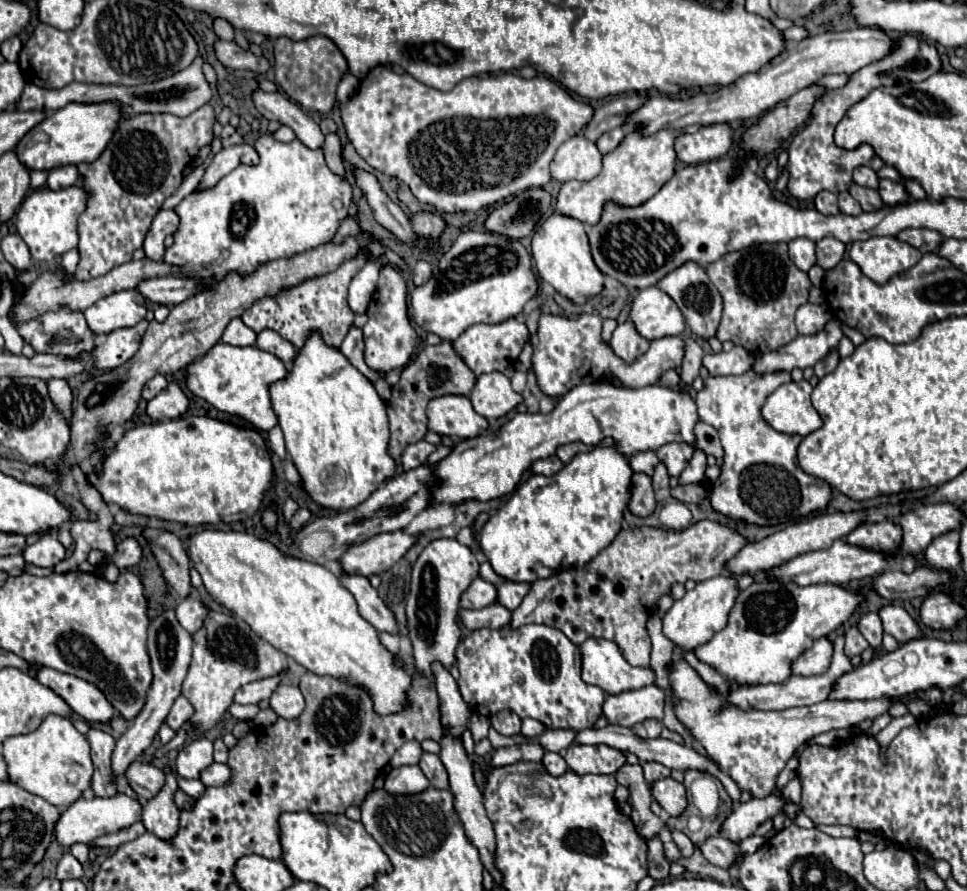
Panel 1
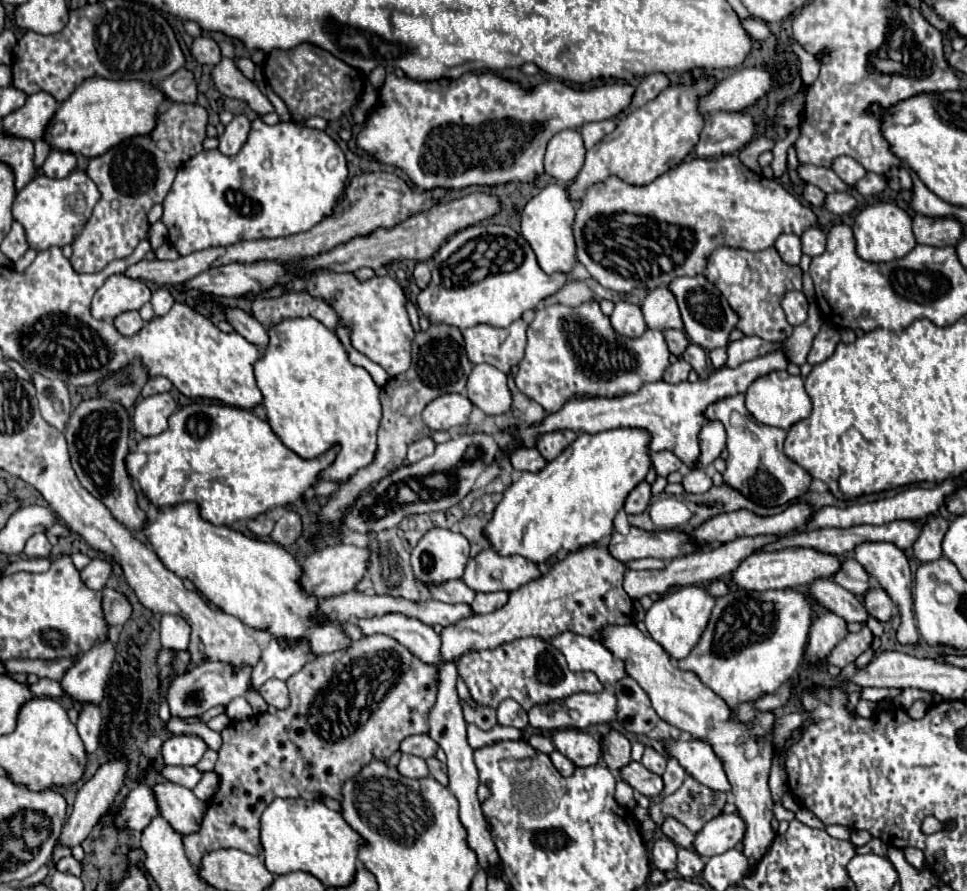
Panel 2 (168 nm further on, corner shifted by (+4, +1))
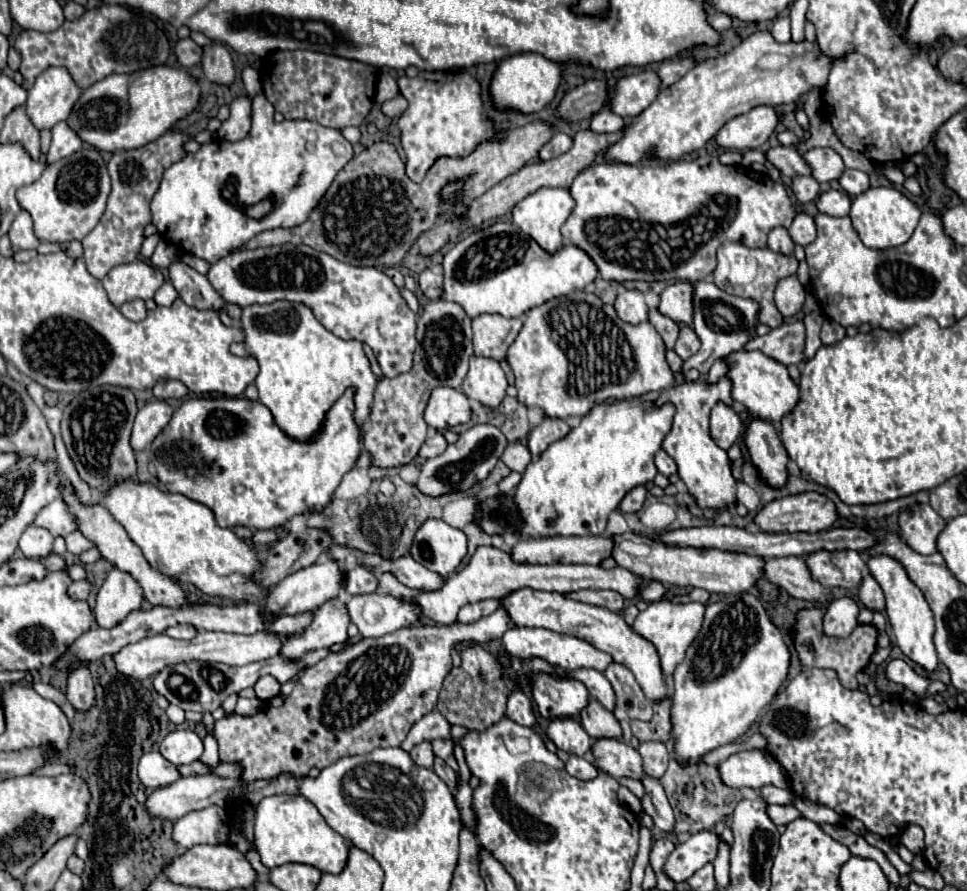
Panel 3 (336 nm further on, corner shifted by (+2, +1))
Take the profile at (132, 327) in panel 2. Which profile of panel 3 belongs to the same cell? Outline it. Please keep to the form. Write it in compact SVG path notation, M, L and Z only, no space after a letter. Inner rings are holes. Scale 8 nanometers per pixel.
M131 301L119 307L119 311L129 319L129 321L141 321L145 319L147 311L145 311L145 303L143 301Z

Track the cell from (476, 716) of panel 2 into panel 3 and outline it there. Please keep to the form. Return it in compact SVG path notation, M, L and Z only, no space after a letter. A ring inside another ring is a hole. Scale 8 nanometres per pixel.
M467 645L461 651L461 661L461 667L453 667L445 677L437 709L453 725L463 725L469 731L485 731L505 715L507 697L511 695L513 685L499 677L499 661L481 645Z

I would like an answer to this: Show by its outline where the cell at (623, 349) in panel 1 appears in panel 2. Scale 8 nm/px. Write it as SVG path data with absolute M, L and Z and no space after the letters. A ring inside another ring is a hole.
M629 301L615 303L615 309L611 313L611 325L617 333L627 337L639 337L647 329L645 319L641 317L641 307Z

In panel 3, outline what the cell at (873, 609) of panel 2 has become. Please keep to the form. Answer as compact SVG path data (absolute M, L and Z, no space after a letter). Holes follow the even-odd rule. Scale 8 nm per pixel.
M869 573L863 575L859 591L861 591L859 599L861 599L861 603L867 609L871 609L871 611L885 611L885 593L883 593L879 583Z

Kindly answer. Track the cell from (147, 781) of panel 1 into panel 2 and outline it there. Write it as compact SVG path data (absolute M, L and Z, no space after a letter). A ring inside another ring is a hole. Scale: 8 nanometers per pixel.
M157 783L153 785L155 797L161 809L161 817L169 821L169 825L179 835L197 833L201 821L205 817L207 803L197 799L191 789L175 785L175 783Z

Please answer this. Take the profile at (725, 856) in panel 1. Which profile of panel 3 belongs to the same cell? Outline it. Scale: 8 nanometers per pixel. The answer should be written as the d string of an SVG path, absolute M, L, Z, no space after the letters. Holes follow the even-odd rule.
M649 775L643 777L643 785L645 785L645 797L641 799L643 809L653 817L655 827L659 827L663 833L673 833L675 815L673 815L673 809L667 801L663 787L659 785L657 779L653 779Z

